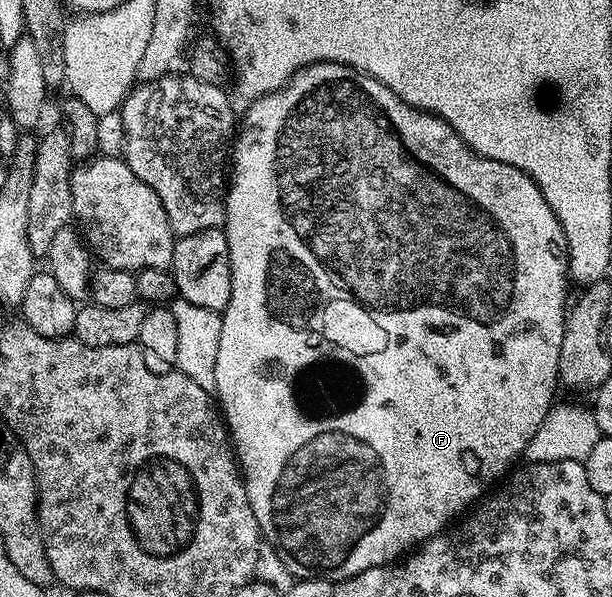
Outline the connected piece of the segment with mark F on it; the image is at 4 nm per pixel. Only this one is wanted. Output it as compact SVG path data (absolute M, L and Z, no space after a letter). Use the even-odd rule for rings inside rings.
M313 63L307 67L302 67L278 91L269 91L266 95L253 100L247 107L250 108L246 111L246 120L243 123L241 120L236 131L236 138L232 143L232 170L228 175L226 189L224 230L228 241L232 291L228 305L220 313L222 316L222 332L220 333L220 350L216 353L213 390L216 392L216 399L220 404L220 414L232 440L236 462L246 485L248 501L252 505L252 513L256 513L261 538L274 546L276 553L280 553L280 561L284 561L284 565L288 565L288 569L292 569L295 580L347 579L364 573L364 569L393 564L395 561L401 560L407 553L413 552L427 539L442 534L463 512L473 508L487 494L486 486L493 479L499 478L498 480L501 480L511 470L510 462L517 455L521 456L525 452L527 445L530 444L536 433L536 429L540 429L540 421L544 421L544 417L556 402L554 390L559 390L560 387L558 378L560 341L564 341L568 311L568 299L566 303L566 283L568 284L566 238L556 213L552 213L548 201L544 201L544 193L540 193L540 189L536 185L536 181L532 181L532 177L528 177L523 171L512 165L504 165L500 161L492 161L488 157L476 154L459 137L456 129L452 129L452 125L448 125L440 117L410 107L403 99L396 97L396 93L392 93L392 89L388 89L370 75L363 75L354 67L349 67L343 63Z

